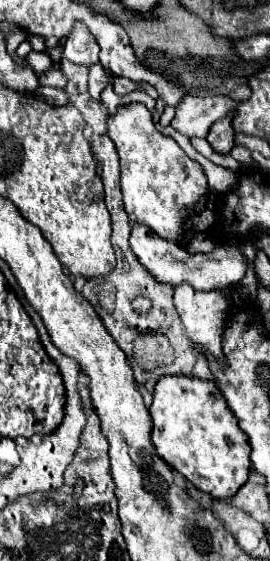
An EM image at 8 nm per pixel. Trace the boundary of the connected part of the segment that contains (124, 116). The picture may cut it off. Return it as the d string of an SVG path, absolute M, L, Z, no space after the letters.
M143 104L121 106L115 116L107 118L107 130L121 160L121 192L125 212L133 220L149 226L157 236L185 248L183 226L195 214L189 210L209 192L207 176L201 164L191 160L173 138L163 136L155 128L151 112Z

